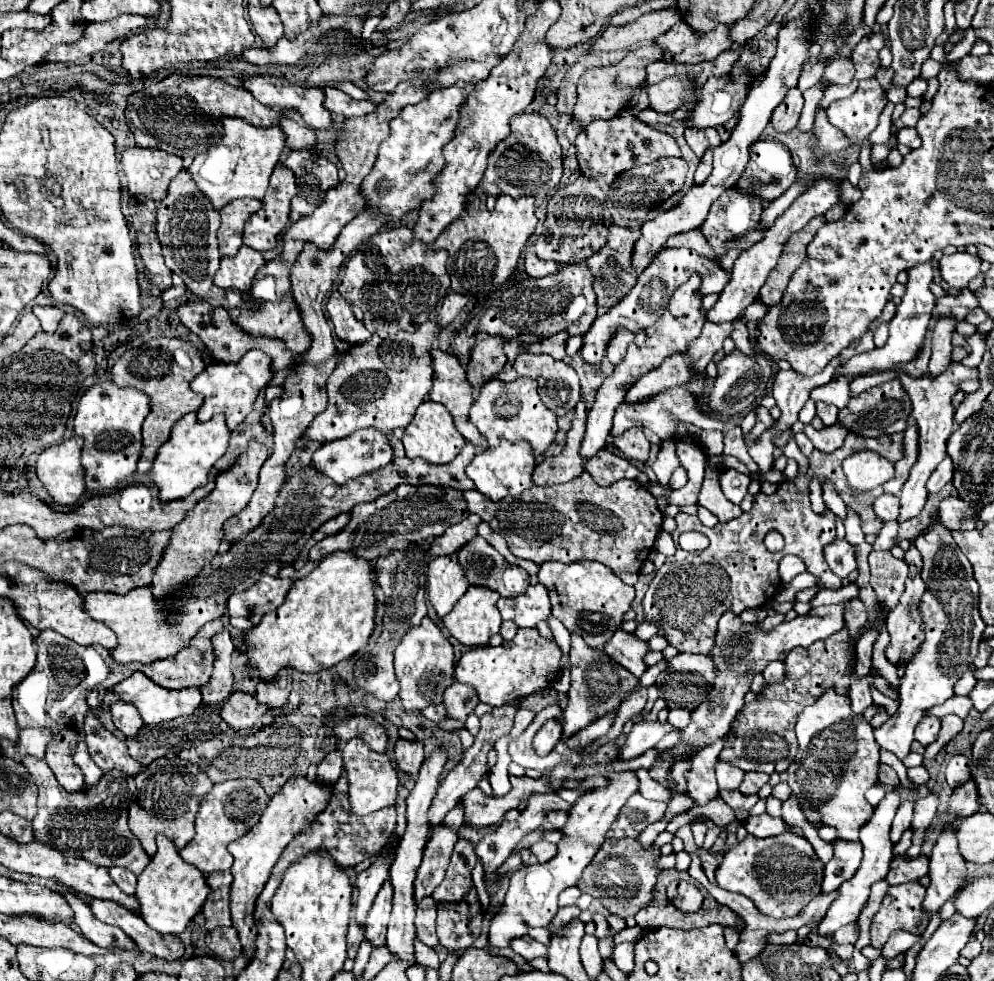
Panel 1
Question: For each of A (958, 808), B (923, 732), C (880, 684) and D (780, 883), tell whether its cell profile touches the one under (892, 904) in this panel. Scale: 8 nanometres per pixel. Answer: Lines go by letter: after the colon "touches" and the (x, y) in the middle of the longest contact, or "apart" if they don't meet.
A: apart
B: apart
C: apart
D: apart

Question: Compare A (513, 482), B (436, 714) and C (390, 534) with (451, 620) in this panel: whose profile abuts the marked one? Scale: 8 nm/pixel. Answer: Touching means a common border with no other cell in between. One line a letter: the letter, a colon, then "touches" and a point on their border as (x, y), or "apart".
A: apart
B: apart
C: apart

